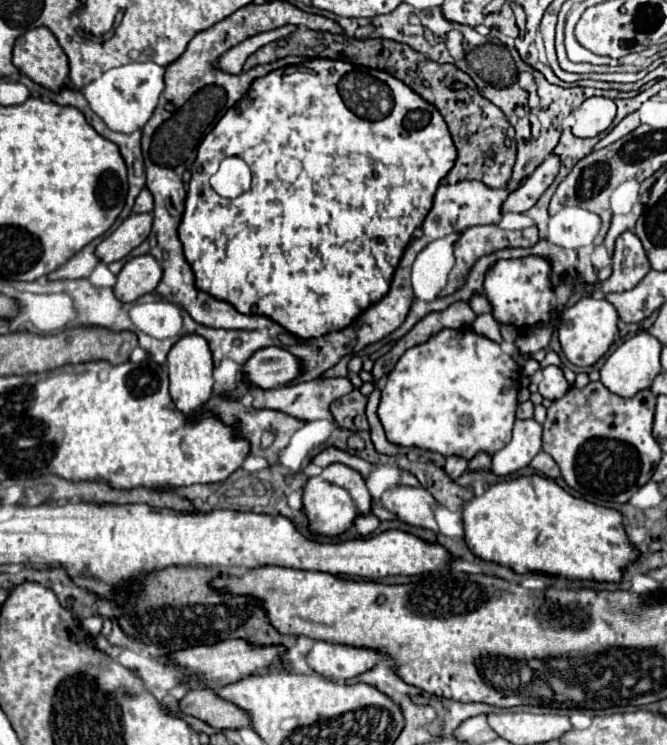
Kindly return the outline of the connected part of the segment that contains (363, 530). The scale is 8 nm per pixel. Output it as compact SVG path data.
M362 514L362 516L356 516L354 518L354 524L356 524L356 528L360 530L360 534L370 534L376 526L372 526L372 524L380 524L380 520L376 518L376 516L370 516L370 514Z

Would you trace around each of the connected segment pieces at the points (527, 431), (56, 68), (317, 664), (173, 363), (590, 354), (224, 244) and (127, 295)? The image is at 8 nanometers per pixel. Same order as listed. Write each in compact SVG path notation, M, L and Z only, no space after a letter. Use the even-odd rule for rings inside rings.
M516 420L510 442L492 454L492 472L496 476L512 474L530 464L542 450L542 426L536 420Z
M32 28L18 36L12 64L36 84L58 92L68 78L68 58L48 28Z
M316 640L314 646L306 652L306 664L320 676L330 680L348 680L370 670L384 654L368 648L338 646L324 640Z
M188 334L182 336L168 352L166 358L166 368L170 374L170 396L176 404L176 408L184 414L194 414L198 408L202 408L210 394L212 394L212 386L214 386L214 378L212 378L212 354L208 348L208 342L198 336L198 334Z
M582 296L574 306L566 308L560 316L560 344L564 356L576 366L592 366L604 356L618 332L618 312L606 298Z
M312 58L312 60L304 60L298 66L278 68L268 76L252 82L246 96L220 118L220 122L212 128L212 132L206 134L206 138L198 148L198 156L192 164L186 210L178 234L180 234L180 242L186 246L184 248L186 260L194 270L196 288L214 296L216 300L224 300L232 304L240 314L268 316L270 320L286 328L292 336L298 336L302 340L318 338L332 330L342 330L350 326L368 306L376 304L382 296L386 296L406 244L410 242L414 230L424 222L426 214L430 212L434 192L440 180L450 172L454 162L456 162L456 148L440 112L424 98L420 98L416 92L412 92L404 82L390 76L388 72L364 68L344 60L330 60L330 58ZM226 154L236 154L252 170L250 190L234 200L218 196L210 186L212 166L218 166L226 158Z
M142 254L130 258L118 274L114 294L122 302L134 302L144 294L154 292L160 278L162 278L162 268L158 260L154 260L154 256Z

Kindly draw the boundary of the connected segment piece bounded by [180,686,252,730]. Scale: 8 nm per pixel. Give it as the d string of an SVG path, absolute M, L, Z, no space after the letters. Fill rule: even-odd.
M192 688L182 700L180 708L184 714L196 716L204 722L208 722L212 728L246 728L250 726L250 716L246 710L236 706L230 700L218 698L218 694L212 688Z

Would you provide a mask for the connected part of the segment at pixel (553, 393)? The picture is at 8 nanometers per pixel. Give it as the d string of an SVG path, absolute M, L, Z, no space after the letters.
M546 366L542 370L542 382L538 384L538 392L548 398L548 400L558 400L566 394L566 390L570 388L562 370L558 366Z

